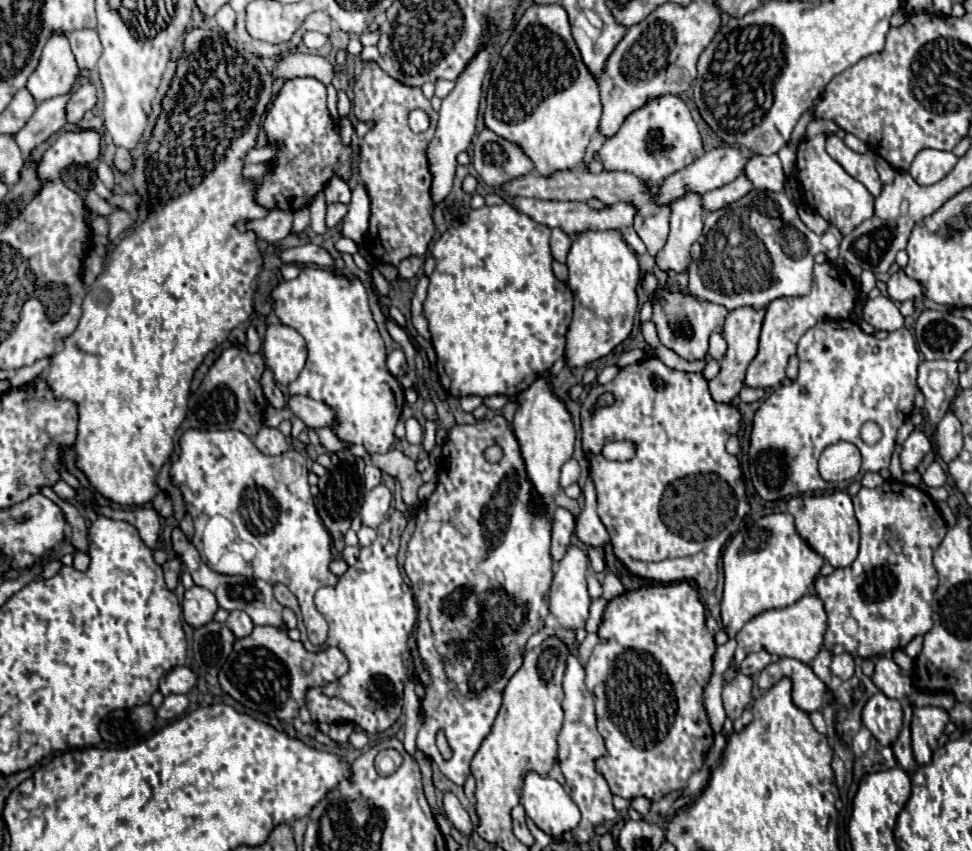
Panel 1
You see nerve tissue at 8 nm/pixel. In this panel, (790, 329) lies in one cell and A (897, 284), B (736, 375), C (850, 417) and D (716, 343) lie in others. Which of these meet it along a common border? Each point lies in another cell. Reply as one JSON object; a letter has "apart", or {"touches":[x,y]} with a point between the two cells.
{"A":"apart","B":{"touches":[756,350]},"C":{"touches":[816,324]},"D":"apart"}

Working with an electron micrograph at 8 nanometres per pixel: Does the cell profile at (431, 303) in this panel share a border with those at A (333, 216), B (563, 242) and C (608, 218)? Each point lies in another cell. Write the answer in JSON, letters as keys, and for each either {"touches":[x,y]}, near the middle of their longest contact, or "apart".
{"A":"apart","B":{"touches":[550,246]},"C":{"touches":[531,217]}}

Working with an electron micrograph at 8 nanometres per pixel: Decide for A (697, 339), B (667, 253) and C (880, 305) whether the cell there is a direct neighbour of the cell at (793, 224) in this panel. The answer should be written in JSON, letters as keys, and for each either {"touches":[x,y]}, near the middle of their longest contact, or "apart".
{"A":{"touches":[707,301]},"B":{"touches":[694,243]},"C":"apart"}

